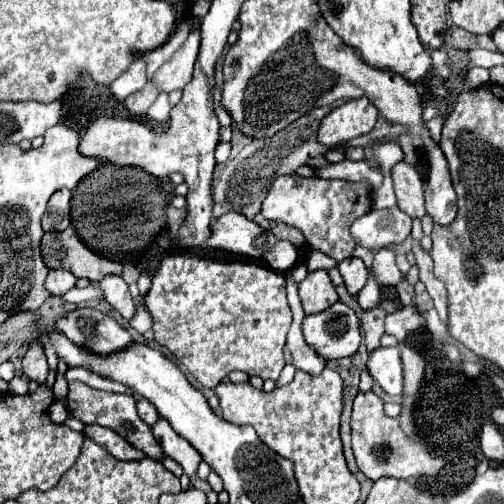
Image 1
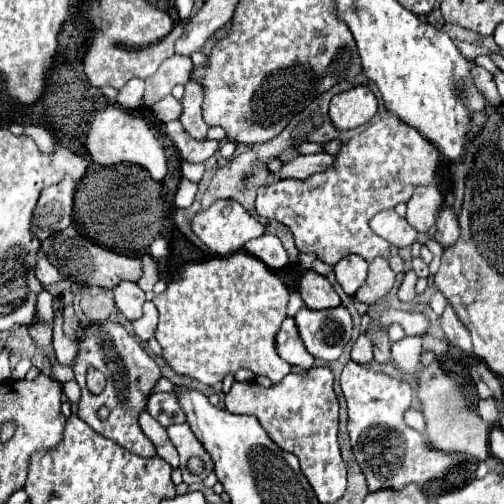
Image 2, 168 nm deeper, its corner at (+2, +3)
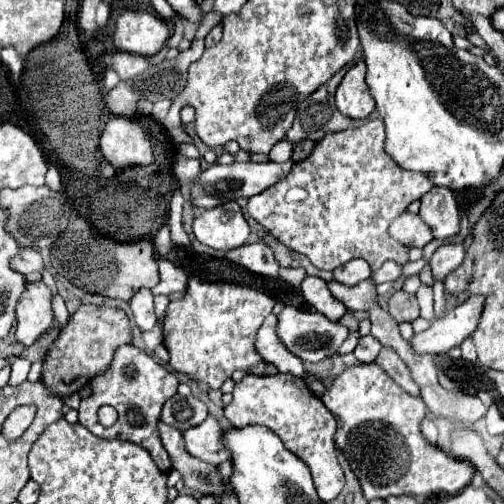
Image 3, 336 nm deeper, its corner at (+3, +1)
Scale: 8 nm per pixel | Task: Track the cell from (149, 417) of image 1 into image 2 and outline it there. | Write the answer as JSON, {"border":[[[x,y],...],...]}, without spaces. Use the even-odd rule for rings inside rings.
{"border":[[[156,392],[148,398],[146,410],[150,416],[154,416],[162,426],[172,426],[172,424],[184,424],[184,414],[182,408],[176,400],[174,394],[170,392]]]}

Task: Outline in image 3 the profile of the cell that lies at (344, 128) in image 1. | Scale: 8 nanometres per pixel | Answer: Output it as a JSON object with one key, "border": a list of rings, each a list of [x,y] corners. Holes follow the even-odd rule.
{"border":[[[363,58],[349,68],[337,86],[337,108],[349,118],[367,118],[375,110],[373,96],[369,94],[369,86],[365,82],[365,62]]]}

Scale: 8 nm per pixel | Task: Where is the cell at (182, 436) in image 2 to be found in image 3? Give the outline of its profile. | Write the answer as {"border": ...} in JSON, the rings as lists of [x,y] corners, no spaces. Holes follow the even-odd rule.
{"border":[[[209,416],[203,424],[183,432],[187,452],[199,460],[219,466],[221,462],[229,460],[229,450],[223,446],[223,434],[225,428],[219,424],[219,420],[215,416]]]}

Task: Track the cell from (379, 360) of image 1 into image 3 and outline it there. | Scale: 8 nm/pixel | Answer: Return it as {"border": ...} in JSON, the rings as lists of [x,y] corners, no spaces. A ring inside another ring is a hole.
{"border":[[[475,294],[467,298],[463,304],[445,312],[439,320],[431,324],[431,328],[411,338],[413,350],[419,354],[425,354],[425,352],[445,354],[451,348],[461,346],[461,342],[469,338],[477,328],[483,304],[485,304],[485,296]]]}

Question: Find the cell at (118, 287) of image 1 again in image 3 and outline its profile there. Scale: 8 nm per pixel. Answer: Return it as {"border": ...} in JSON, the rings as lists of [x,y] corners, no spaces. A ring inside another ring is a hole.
{"border":[[[143,288],[139,290],[131,302],[131,312],[135,316],[135,324],[141,328],[141,330],[151,330],[155,324],[157,324],[157,316],[155,316],[155,296],[151,290]]]}

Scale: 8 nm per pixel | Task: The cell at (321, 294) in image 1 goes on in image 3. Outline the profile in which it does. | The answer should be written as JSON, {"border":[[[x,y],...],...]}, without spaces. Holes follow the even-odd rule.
{"border":[[[305,278],[301,284],[301,294],[317,312],[325,314],[327,318],[331,318],[335,322],[347,312],[345,304],[331,296],[327,282],[321,278]]]}

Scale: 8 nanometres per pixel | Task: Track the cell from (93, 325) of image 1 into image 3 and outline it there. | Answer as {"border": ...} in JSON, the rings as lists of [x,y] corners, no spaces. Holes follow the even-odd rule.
{"border":[[[127,344],[127,346],[117,348],[115,358],[113,358],[111,366],[107,368],[107,372],[93,378],[89,382],[89,386],[91,386],[91,396],[83,398],[81,406],[79,406],[79,424],[89,428],[95,436],[135,442],[153,456],[159,470],[163,470],[163,472],[171,470],[171,460],[169,460],[167,450],[161,444],[161,438],[157,436],[157,426],[161,422],[159,420],[161,406],[165,404],[165,400],[169,396],[177,394],[179,378],[173,372],[169,372],[167,368],[163,368],[159,362],[155,362],[153,356],[145,354],[143,350],[135,348],[133,344]],[[103,404],[109,404],[119,412],[119,418],[111,428],[101,426],[97,420],[97,410]]]}

